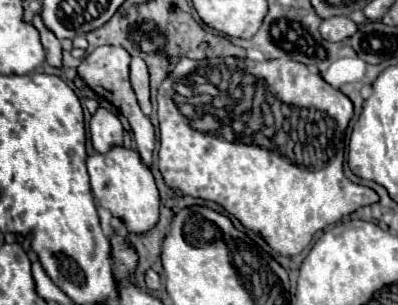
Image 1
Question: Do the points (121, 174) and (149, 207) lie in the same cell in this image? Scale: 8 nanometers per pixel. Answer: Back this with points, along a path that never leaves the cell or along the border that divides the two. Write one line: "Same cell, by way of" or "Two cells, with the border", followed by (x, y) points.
Same cell, by way of (130, 192)

